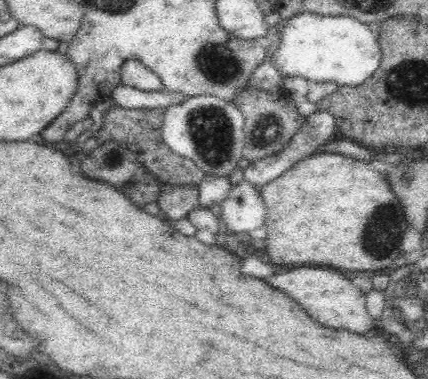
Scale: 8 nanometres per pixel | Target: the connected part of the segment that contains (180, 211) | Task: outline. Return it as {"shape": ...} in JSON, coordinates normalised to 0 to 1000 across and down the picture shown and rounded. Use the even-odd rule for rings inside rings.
{"shape":[[[397,491],[383,496],[364,533],[374,549],[374,565],[397,586],[418,578],[437,578],[451,551],[463,549],[463,491]]]}

